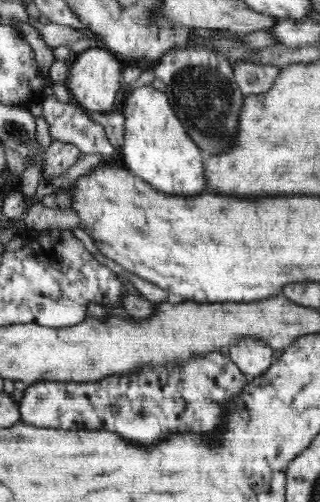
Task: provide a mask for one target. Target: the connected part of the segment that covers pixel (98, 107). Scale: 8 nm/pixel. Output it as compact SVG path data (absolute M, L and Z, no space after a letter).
M88 48L73 57L67 75L67 89L73 99L90 112L104 112L113 110L114 99L118 89L122 86L122 72L124 63L108 49Z

